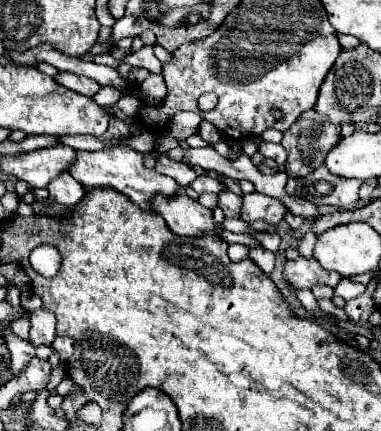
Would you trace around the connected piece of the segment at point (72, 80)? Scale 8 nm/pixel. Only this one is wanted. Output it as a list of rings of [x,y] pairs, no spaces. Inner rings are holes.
[[[60,73],[56,77],[56,81],[80,95],[86,95],[86,97],[94,97],[100,89],[100,85],[94,81],[94,79],[88,79],[88,77],[80,77],[80,75],[72,75],[72,73]]]

